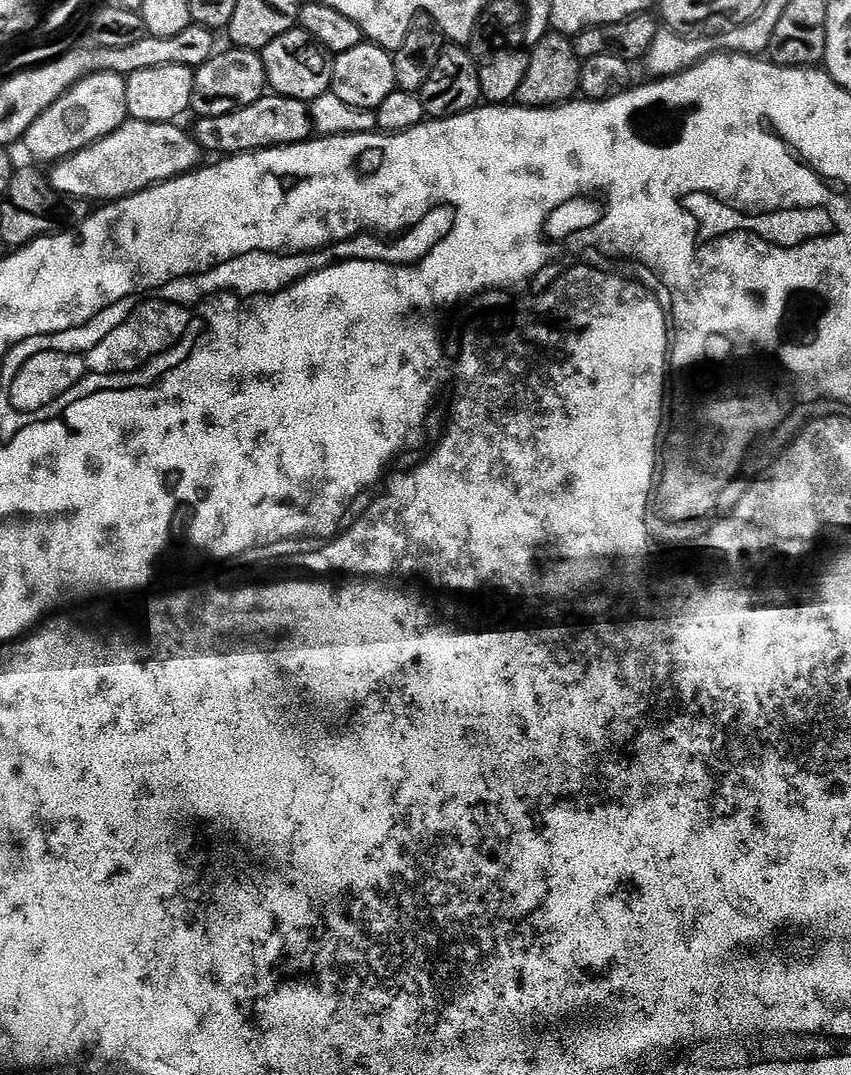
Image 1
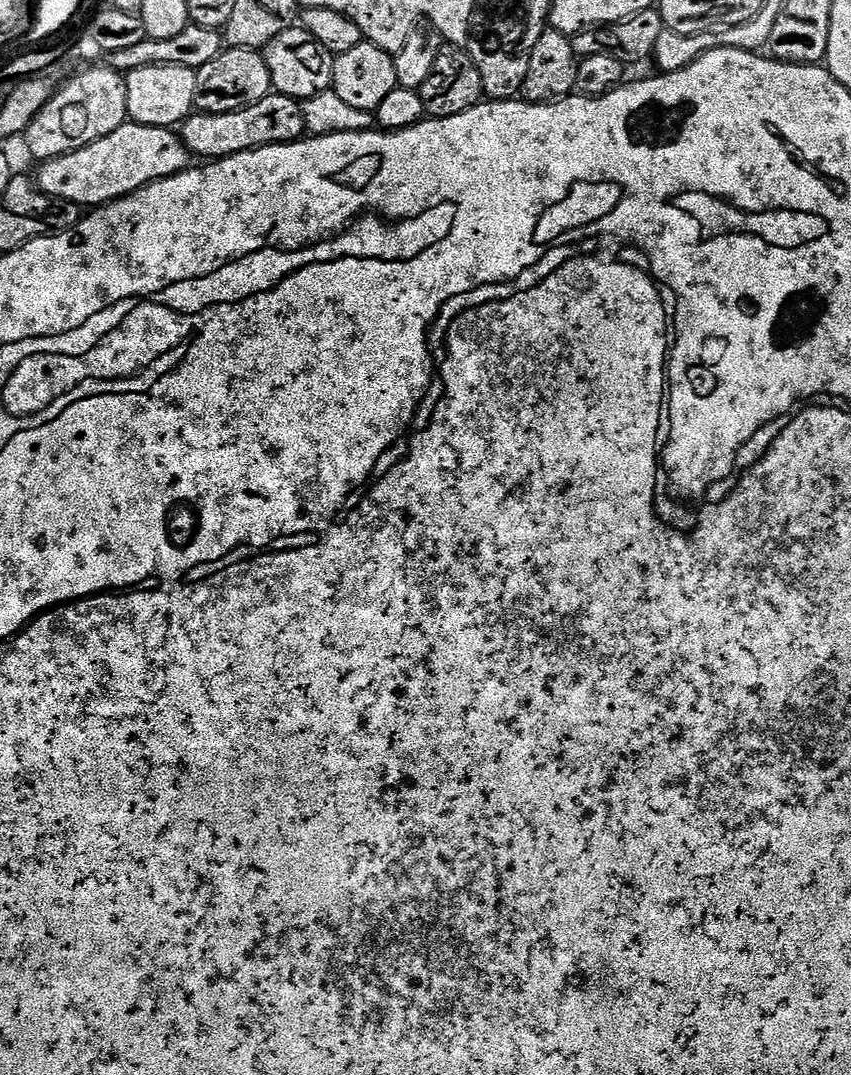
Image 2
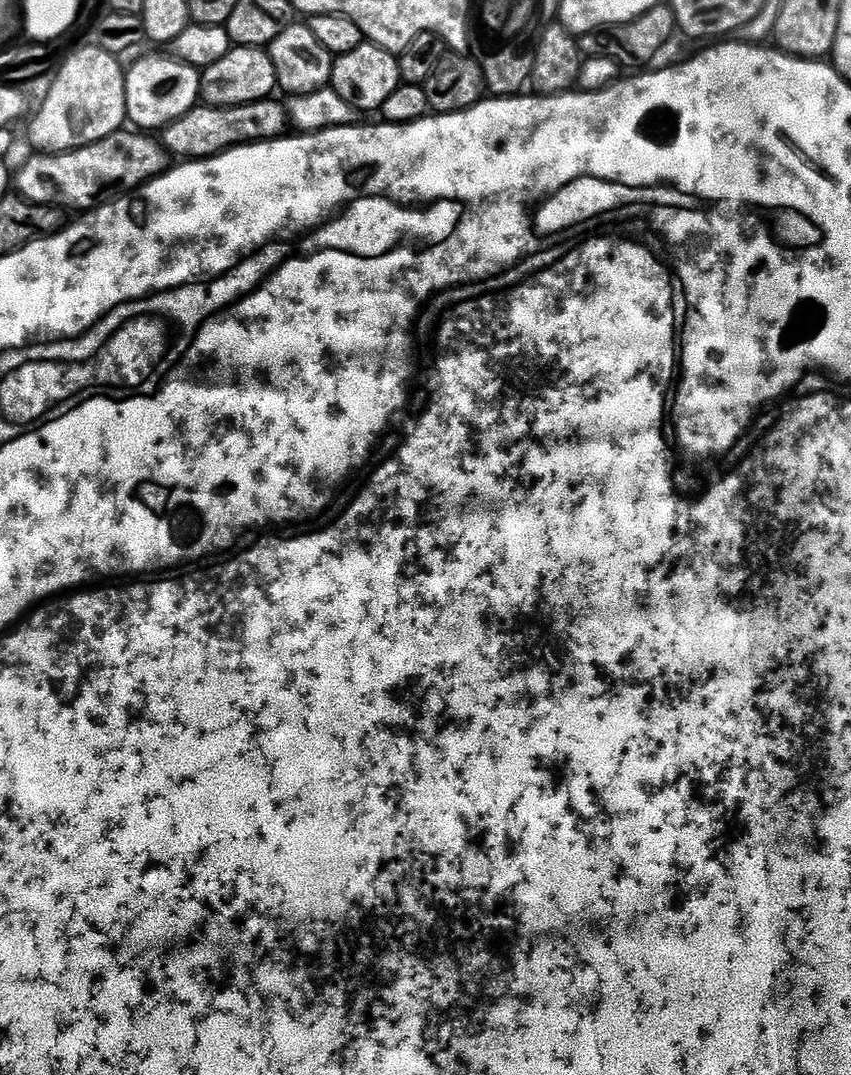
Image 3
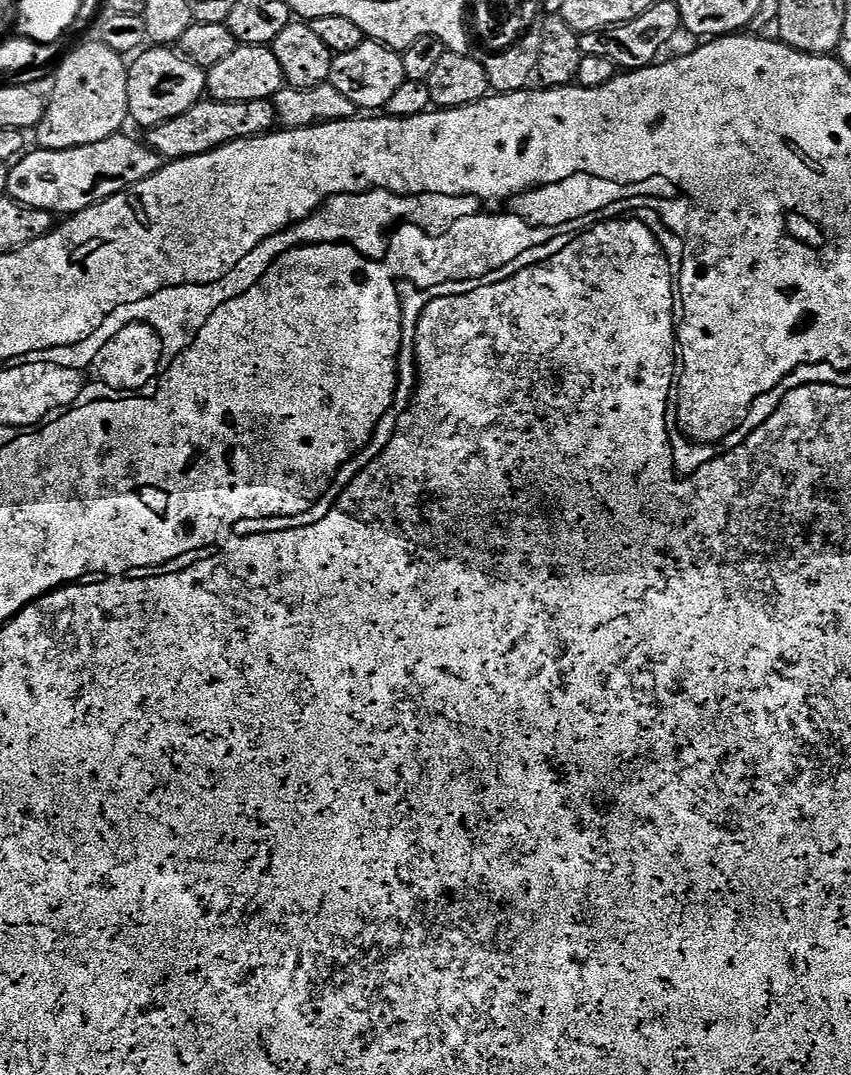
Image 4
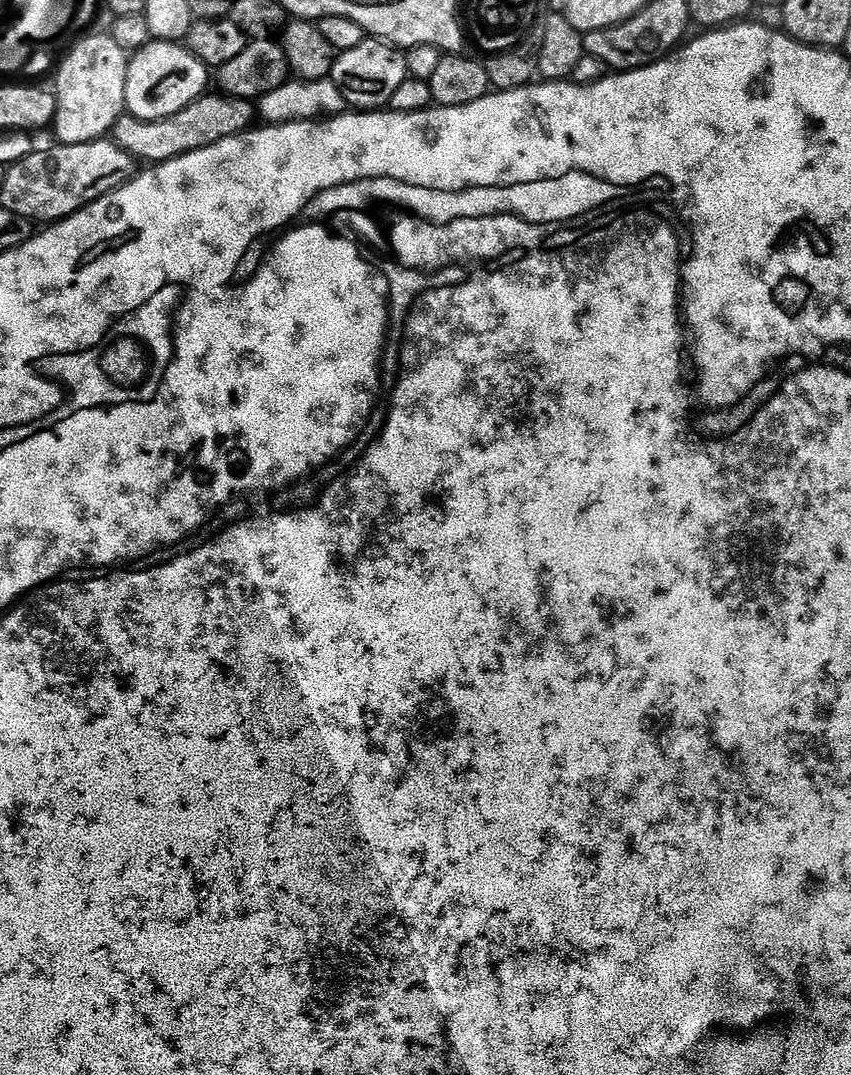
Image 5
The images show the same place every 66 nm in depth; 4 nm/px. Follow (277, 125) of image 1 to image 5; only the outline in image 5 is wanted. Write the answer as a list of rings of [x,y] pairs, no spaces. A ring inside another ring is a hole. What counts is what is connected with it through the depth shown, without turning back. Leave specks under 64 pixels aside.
[[[227,94],[212,95],[199,96],[197,100],[190,102],[190,106],[178,110],[178,114],[170,114],[170,118],[138,120],[131,114],[122,115],[112,127],[111,139],[139,161],[155,166],[197,152],[206,146],[214,146],[231,136],[239,136],[257,123],[258,108],[253,101]]]

